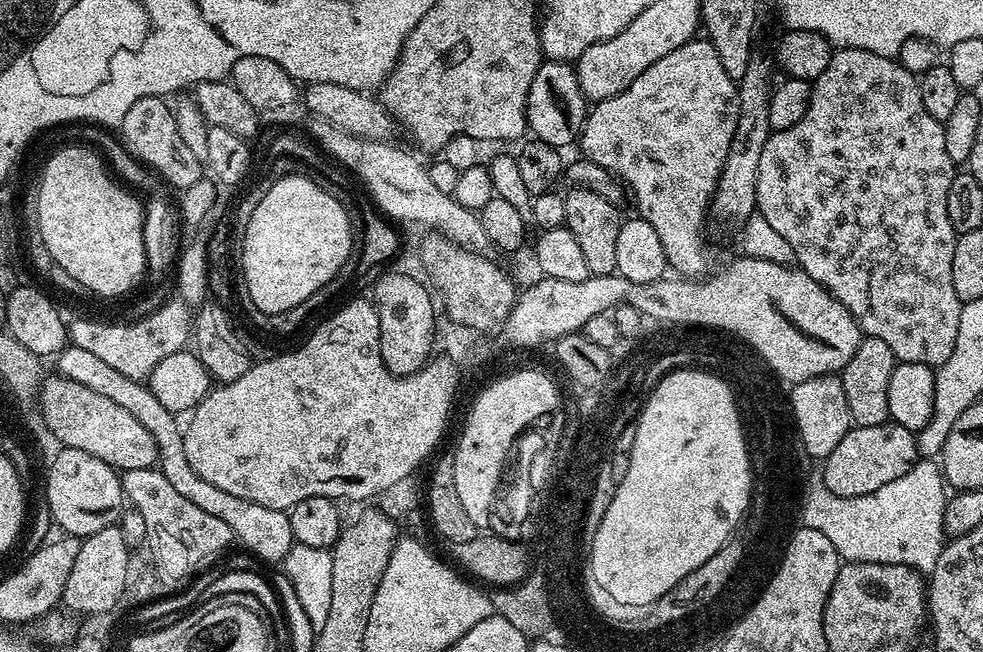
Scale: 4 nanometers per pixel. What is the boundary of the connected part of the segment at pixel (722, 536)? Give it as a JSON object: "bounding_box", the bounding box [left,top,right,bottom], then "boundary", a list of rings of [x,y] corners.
{"bounding_box":[594,366,754,603],"boundary":[[[680,366],[674,372],[664,374],[657,381],[644,400],[638,415],[635,417],[636,432],[631,436],[628,450],[628,469],[624,472],[622,479],[617,483],[616,492],[613,494],[609,508],[606,510],[601,524],[597,528],[594,538],[594,578],[598,583],[604,584],[612,592],[613,596],[619,600],[631,601],[632,603],[644,603],[658,596],[660,592],[668,588],[673,581],[681,581],[686,578],[692,570],[697,570],[707,559],[723,547],[729,541],[740,520],[749,511],[748,495],[754,487],[754,477],[752,465],[750,463],[750,444],[746,439],[745,425],[733,412],[732,397],[728,393],[728,388],[720,383],[720,380],[713,380],[710,373],[701,370],[696,366]]]}

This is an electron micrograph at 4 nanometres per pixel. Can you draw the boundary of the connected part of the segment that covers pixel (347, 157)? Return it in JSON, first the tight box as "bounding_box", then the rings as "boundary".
{"bounding_box":[314,122,488,250],"boundary":[[[327,122],[317,123],[314,140],[327,155],[332,155],[340,164],[345,164],[358,179],[364,183],[366,191],[372,195],[377,209],[389,221],[410,220],[418,224],[426,224],[437,228],[437,233],[451,239],[454,244],[462,244],[465,248],[480,250],[488,244],[486,230],[482,230],[479,215],[466,206],[462,206],[450,194],[442,194],[442,190],[434,187],[428,173],[428,164],[415,156],[415,151],[407,152],[404,148],[395,148],[392,142],[381,140],[365,140],[354,133],[345,132]]]}

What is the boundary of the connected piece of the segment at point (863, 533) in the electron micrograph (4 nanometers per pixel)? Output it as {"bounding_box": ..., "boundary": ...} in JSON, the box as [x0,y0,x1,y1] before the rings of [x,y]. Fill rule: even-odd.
{"bounding_box":[802,459,946,574],"boundary":[[[917,459],[916,465],[902,474],[902,478],[894,478],[894,482],[886,482],[874,494],[862,494],[858,498],[834,494],[824,484],[823,475],[814,475],[807,477],[809,492],[804,496],[802,524],[818,530],[818,534],[826,534],[841,561],[906,564],[921,574],[934,571],[946,543],[946,481],[935,459]]]}

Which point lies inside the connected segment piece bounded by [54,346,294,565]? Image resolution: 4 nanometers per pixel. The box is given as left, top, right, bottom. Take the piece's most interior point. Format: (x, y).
(266, 533)

